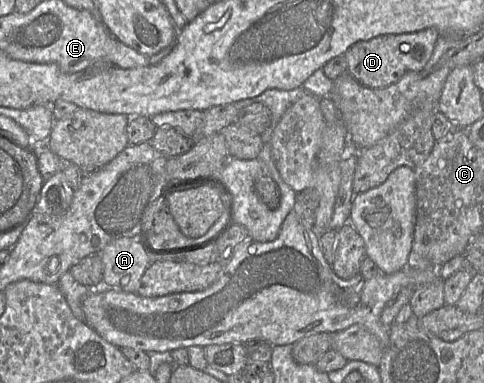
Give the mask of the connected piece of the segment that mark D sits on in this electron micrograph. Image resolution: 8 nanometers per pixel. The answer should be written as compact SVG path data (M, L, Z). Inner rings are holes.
M427 28L412 33L381 35L369 41L358 42L344 54L347 61L346 72L365 87L388 87L409 72L424 70L439 37L440 33L436 28Z

